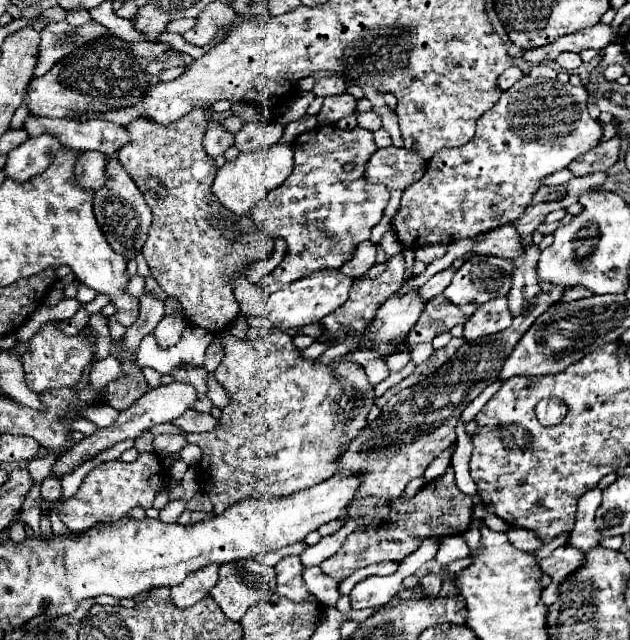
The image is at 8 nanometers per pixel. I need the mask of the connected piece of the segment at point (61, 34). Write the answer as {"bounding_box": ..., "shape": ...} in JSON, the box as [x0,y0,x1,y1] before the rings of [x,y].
{"bounding_box":[34,21,108,77],"shape":[[[66,21],[50,23],[40,31],[40,59],[34,69],[34,77],[40,77],[50,71],[50,67],[62,59],[62,55],[68,55],[68,51],[74,51],[76,47],[108,33],[108,29],[100,23],[88,23],[82,27],[72,27]]]}

